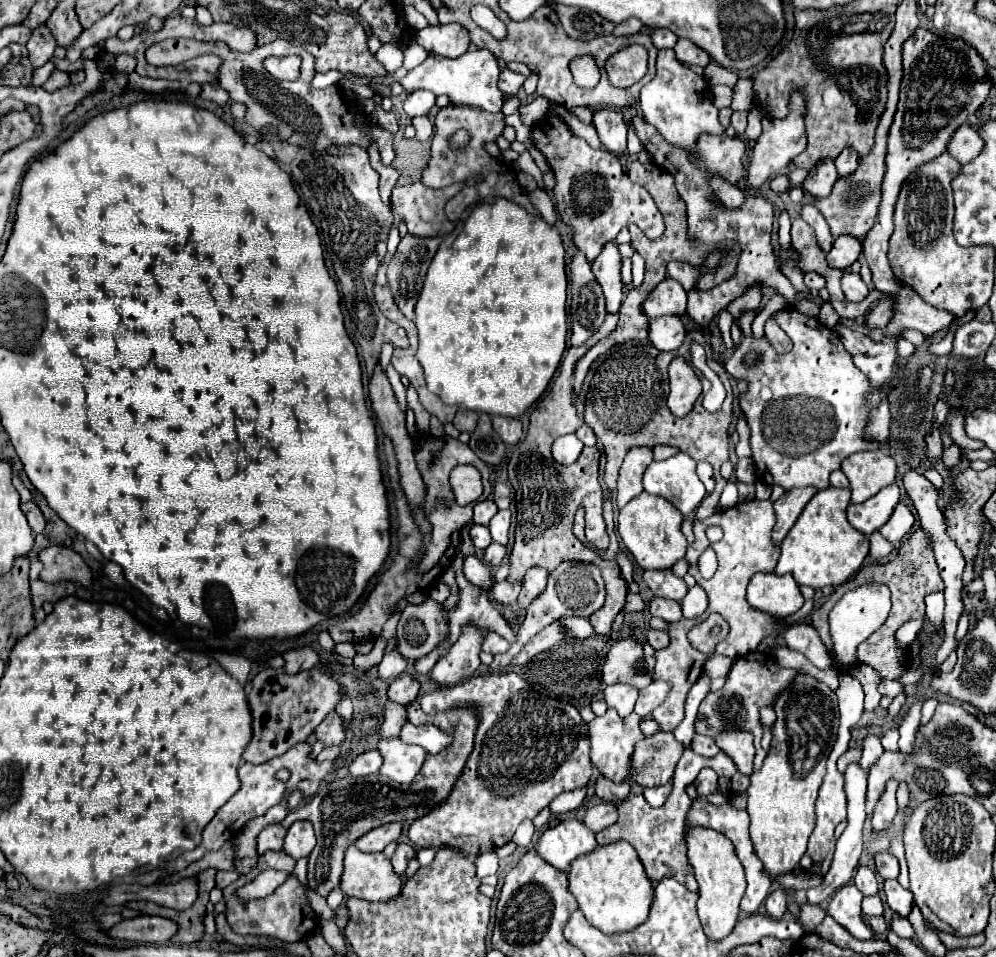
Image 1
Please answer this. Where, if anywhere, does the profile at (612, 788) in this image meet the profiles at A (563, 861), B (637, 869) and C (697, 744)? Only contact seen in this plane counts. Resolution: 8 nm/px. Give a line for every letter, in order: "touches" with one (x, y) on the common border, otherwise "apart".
A: apart
B: apart
C: apart

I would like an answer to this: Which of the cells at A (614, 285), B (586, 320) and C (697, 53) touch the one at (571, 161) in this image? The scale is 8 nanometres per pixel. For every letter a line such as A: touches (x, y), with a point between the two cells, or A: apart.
A: touches (601, 249)
B: touches (584, 255)
C: apart

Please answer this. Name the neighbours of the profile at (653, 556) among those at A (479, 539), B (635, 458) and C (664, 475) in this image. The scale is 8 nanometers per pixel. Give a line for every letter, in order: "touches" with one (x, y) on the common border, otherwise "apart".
A: apart
B: touches (632, 499)
C: touches (667, 501)

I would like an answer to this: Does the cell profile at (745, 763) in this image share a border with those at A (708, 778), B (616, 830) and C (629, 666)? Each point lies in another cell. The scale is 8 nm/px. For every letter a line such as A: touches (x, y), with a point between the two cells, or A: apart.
A: apart
B: touches (730, 758)
C: apart

